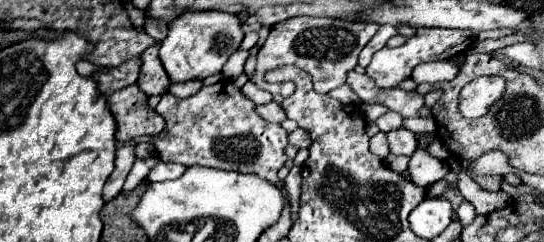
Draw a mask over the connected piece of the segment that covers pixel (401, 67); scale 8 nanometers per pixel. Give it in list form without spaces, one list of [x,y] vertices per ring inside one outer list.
[[[421,28],[417,36],[407,40],[407,44],[399,48],[383,48],[381,52],[377,52],[367,68],[367,74],[377,82],[379,88],[399,86],[403,80],[411,78],[413,68],[417,64],[433,62],[433,60],[449,60],[457,54],[465,54],[473,42],[475,42],[473,32],[457,32],[457,30],[445,30],[445,28]]]

